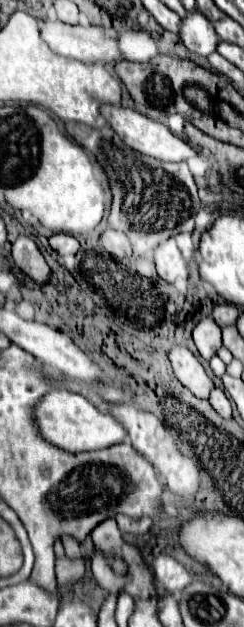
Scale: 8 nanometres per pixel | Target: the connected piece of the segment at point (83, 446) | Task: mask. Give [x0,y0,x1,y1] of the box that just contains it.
[37,388,127,454]

